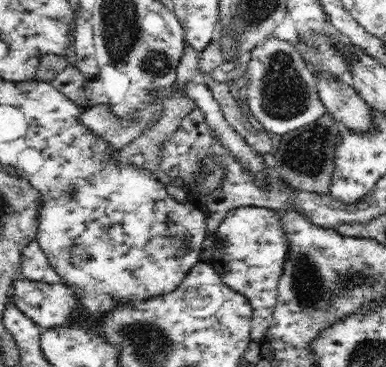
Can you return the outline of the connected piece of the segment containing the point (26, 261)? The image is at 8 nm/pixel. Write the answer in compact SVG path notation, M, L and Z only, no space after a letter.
M35 238L22 250L22 277L32 281L55 284L61 281L57 271L50 265L41 245Z

